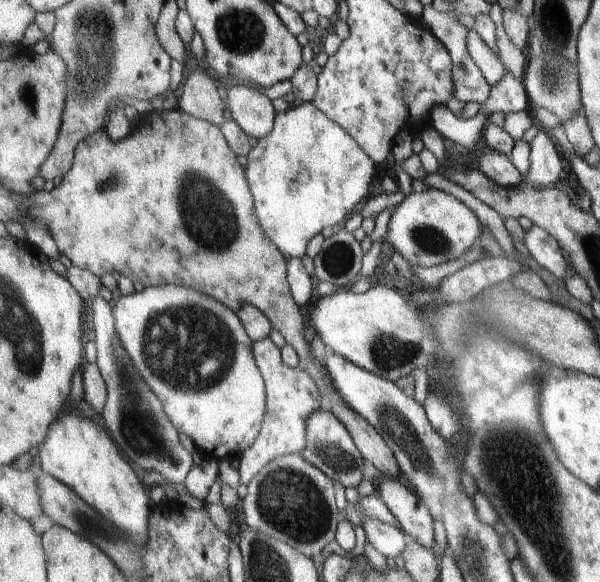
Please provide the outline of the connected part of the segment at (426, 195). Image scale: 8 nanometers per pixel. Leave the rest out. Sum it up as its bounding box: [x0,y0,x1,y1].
[384,187,482,268]

